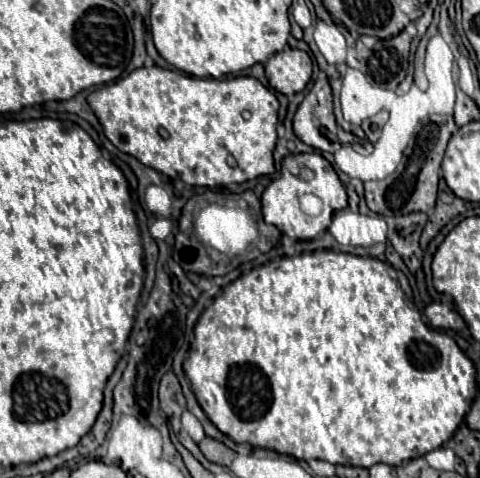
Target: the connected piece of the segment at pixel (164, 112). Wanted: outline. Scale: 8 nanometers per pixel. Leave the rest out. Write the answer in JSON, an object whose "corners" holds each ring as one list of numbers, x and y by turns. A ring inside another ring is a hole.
{"corners":[[142,66,142,68,136,68,134,72,130,72,128,76,112,82,112,84,106,84,94,92,90,92,88,96,88,104,90,108,94,110,94,114,98,116,100,124,102,124,102,130,106,134,106,138,120,150,120,152,126,152,130,156,134,156,136,160,140,160,144,166,150,166,154,168,156,172,164,174,168,180,182,180,190,186,206,186,206,188,214,188,214,186,228,186,228,184,234,184,234,182,246,182,246,180,254,180,254,178,260,178,260,176,266,176,266,174,274,174,274,148,276,148,276,142,278,142,278,136,276,136,276,122,278,122,278,98,264,86,260,84,256,78,250,78,250,76,234,76,234,78,222,78,222,80,202,80,202,78,194,78,194,76,188,76,188,74,182,74,182,72,174,72,174,70,168,70,168,68,158,68,158,66],[228,158,234,158,234,166,228,164]]}

